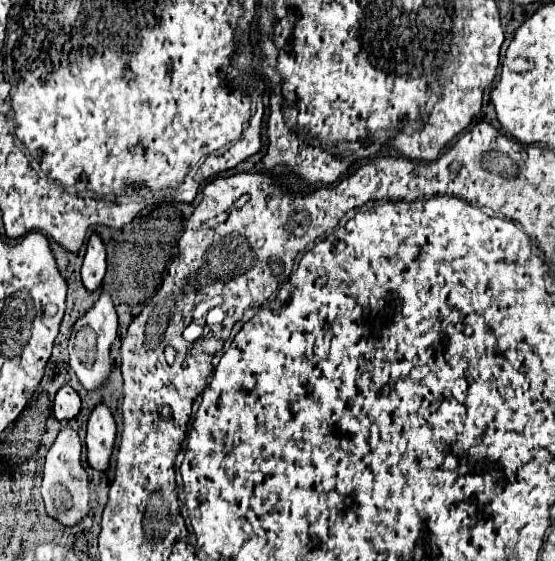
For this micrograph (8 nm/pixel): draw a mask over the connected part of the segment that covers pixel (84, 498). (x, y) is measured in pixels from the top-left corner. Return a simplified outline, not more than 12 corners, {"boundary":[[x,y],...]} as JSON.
{"boundary":[[74,430],[48,450],[46,514],[76,526],[90,512],[88,474]]}

